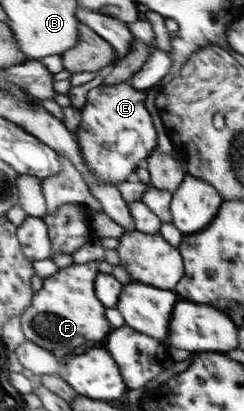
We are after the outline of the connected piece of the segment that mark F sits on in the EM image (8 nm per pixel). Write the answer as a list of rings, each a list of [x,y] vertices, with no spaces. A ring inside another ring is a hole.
[[[94,260],[60,268],[59,273],[45,279],[42,288],[35,293],[32,305],[21,315],[25,337],[62,359],[80,353],[83,347],[103,347],[115,327],[111,327],[107,307],[96,294],[95,282],[99,274],[99,261]]]

